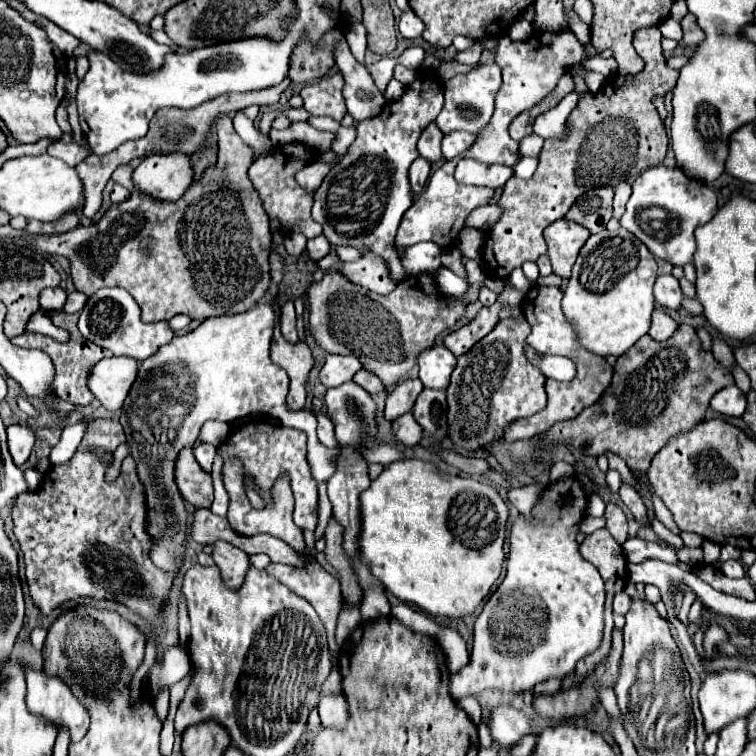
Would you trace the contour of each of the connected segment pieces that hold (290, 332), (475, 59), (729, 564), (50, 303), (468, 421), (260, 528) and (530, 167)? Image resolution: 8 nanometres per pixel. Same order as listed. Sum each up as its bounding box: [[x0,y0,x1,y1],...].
[[281,301,297,343],[455,41,483,65],[721,561,745,579],[39,286,67,311],[447,319,547,451],[223,461,305,553],[513,157,537,179]]

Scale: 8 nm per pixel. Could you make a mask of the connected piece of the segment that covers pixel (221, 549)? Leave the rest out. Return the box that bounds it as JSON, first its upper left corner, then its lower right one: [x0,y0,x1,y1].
[213,541,249,589]

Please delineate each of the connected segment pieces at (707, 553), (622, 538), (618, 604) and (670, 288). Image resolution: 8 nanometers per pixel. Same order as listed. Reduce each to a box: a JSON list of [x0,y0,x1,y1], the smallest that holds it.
[[701,541,719,565],[605,505,627,545],[613,591,631,615],[655,275,681,309]]

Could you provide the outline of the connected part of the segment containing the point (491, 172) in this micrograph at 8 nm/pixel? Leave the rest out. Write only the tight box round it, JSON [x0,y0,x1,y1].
[455,159,513,187]

